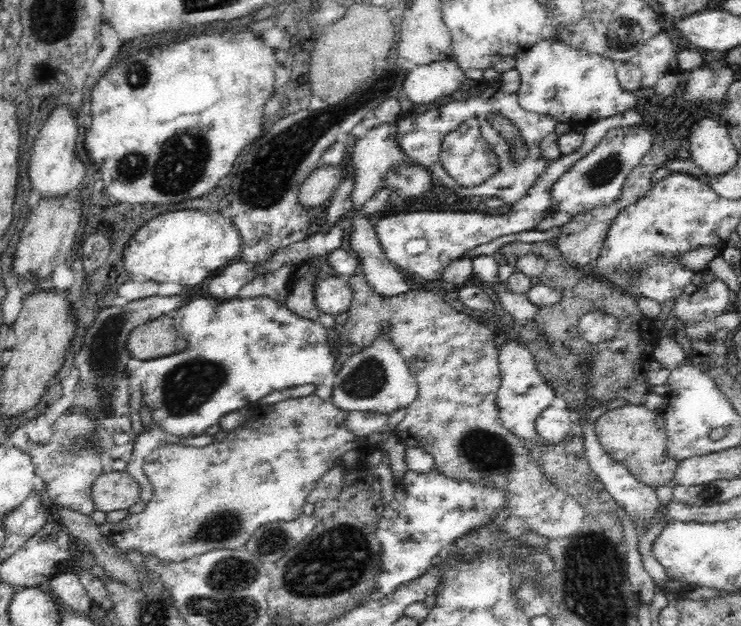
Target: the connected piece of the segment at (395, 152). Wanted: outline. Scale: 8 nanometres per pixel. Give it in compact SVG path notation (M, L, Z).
M394 122L379 124L369 130L365 136L356 140L353 151L348 157L352 175L355 177L355 186L352 190L352 211L357 213L357 208L361 204L368 202L377 194L386 171L390 167L404 161L404 158L412 161L397 143L396 129Z

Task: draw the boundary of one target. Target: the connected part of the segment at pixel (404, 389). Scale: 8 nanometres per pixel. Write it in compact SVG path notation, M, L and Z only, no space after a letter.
M379 339L370 349L352 355L335 375L332 403L344 412L358 410L387 418L401 409L407 410L420 396L416 378L412 377L404 358L386 339Z

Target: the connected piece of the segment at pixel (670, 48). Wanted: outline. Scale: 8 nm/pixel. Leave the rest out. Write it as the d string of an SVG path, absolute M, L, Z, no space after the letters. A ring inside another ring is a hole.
M662 32L652 38L638 53L642 71L642 88L653 86L664 76L675 73L678 68L676 48L671 36Z

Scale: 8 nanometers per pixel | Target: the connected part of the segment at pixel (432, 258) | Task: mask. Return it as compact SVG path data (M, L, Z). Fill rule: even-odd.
M636 109L628 110L624 114L612 116L612 118L602 118L587 124L582 146L569 155L562 155L558 160L554 160L544 176L532 186L530 193L520 202L516 202L510 210L504 214L494 216L482 212L408 212L408 214L398 214L398 216L386 215L380 218L375 224L375 231L380 241L382 250L388 260L398 266L400 270L409 271L415 275L419 281L430 281L442 279L442 274L447 266L455 260L462 258L467 250L475 249L480 244L484 244L504 236L506 234L519 233L525 230L532 230L535 226L552 211L552 185L557 178L564 174L573 162L580 160L588 151L602 140L607 130L612 127L639 126L657 130L652 127L654 122L648 122ZM413 238L423 238L427 240L427 249L420 254L409 254L406 251L406 242Z

